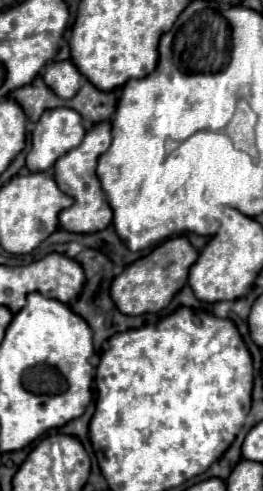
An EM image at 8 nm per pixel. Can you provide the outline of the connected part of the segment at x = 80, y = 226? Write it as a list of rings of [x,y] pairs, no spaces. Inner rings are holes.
[[[100,121],[86,133],[80,147],[68,151],[66,155],[62,155],[62,159],[56,161],[54,179],[60,185],[60,189],[76,201],[72,203],[72,207],[60,211],[58,219],[60,219],[62,229],[72,231],[72,233],[94,233],[94,231],[106,229],[112,223],[112,209],[106,201],[100,179],[96,177],[96,161],[108,149],[110,143],[112,143],[112,125],[110,121]]]

